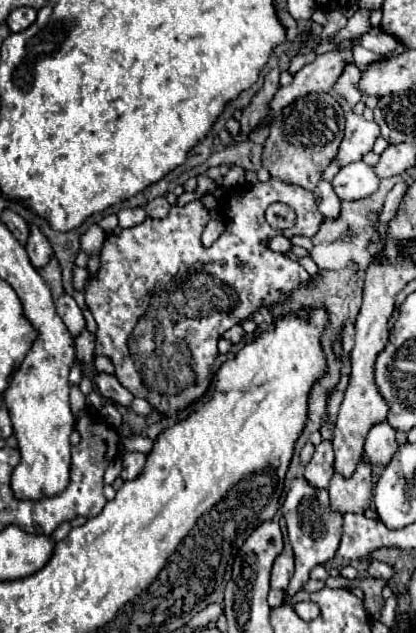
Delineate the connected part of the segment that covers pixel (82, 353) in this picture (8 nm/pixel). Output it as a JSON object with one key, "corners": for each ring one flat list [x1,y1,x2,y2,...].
{"corners":[[84,329,78,337,76,337,76,357,80,359,80,361,94,361,94,335,88,331,88,329]]}

